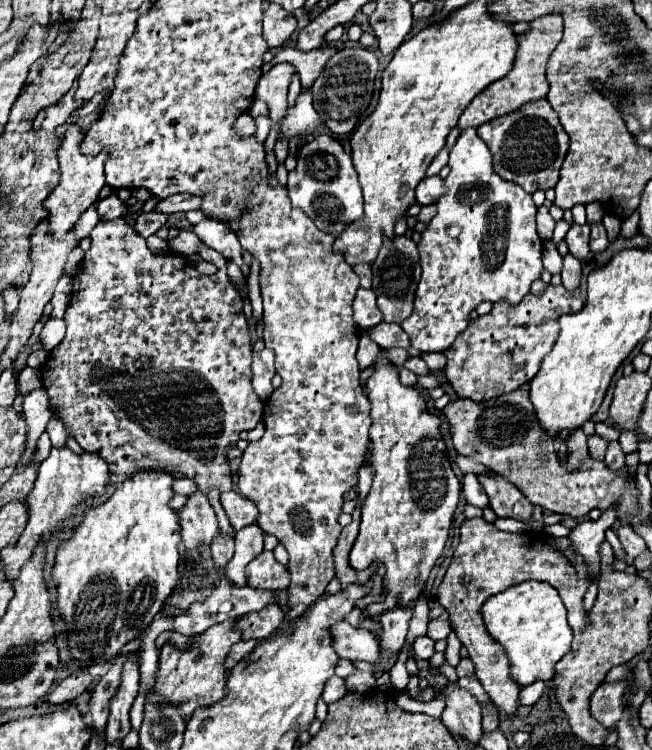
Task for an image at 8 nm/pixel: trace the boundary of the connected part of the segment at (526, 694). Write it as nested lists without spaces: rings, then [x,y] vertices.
[[[536,681],[536,685],[532,685],[530,689],[522,689],[518,703],[520,705],[534,705],[540,699],[542,689],[544,689],[544,683],[542,681]]]

